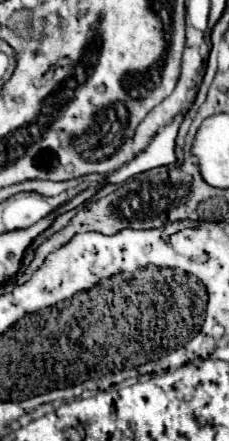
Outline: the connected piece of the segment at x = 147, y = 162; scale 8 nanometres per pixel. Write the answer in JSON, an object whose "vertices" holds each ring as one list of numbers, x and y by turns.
{"vertices":[[175,118,151,140,151,144,147,146,147,150,143,154,139,154,131,164,127,164,123,168,123,178,115,178,115,184,125,182,127,178,141,174,145,170,177,162,177,156,175,156,177,130,179,130,179,124,177,124,177,118]]}

